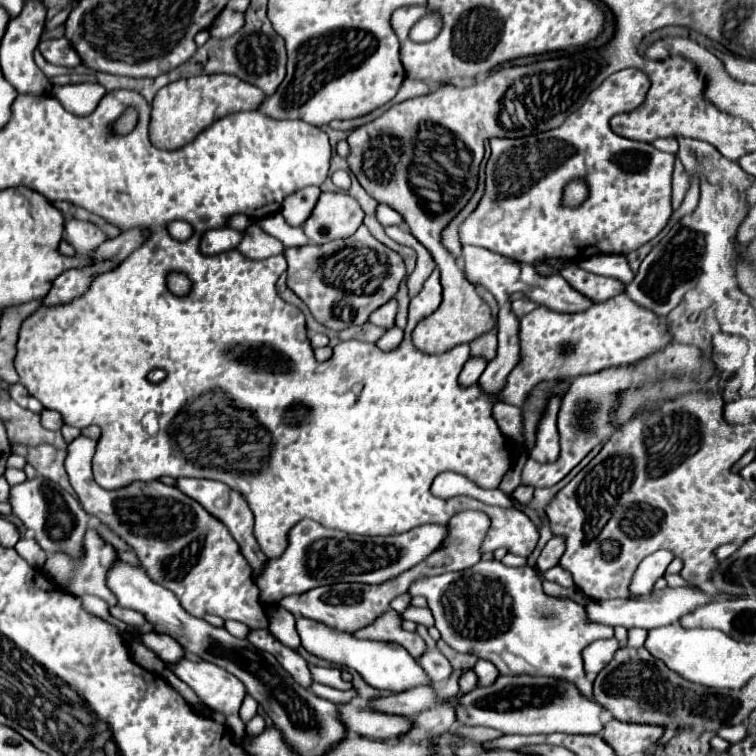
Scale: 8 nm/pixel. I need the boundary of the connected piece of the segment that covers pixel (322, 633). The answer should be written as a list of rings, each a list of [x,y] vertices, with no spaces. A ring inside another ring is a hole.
[[[296,617],[296,629],[302,637],[302,647],[306,647],[306,651],[310,651],[322,659],[356,669],[364,677],[364,681],[376,689],[398,693],[398,691],[416,687],[420,683],[430,683],[424,669],[410,657],[410,653],[404,647],[398,647],[398,643],[356,639],[350,633],[336,633],[330,627],[326,627],[324,623],[318,623],[312,619],[302,619],[302,617]]]

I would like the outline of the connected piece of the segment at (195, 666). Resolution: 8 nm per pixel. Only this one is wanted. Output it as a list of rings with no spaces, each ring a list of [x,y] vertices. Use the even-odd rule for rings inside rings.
[[[180,659],[178,663],[174,663],[170,667],[184,683],[188,683],[188,687],[194,693],[200,693],[200,699],[208,705],[208,708],[225,715],[226,724],[236,737],[244,736],[245,730],[240,730],[243,723],[239,717],[239,709],[244,697],[246,697],[246,687],[244,687],[242,681],[238,681],[234,675],[226,673],[226,669],[222,669],[222,667],[214,665],[214,663],[204,663],[204,661],[194,663],[194,661],[188,661],[188,659]]]

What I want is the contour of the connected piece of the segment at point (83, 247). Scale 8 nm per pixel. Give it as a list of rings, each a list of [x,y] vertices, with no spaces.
[[[72,219],[72,221],[68,221],[66,227],[64,227],[64,239],[76,249],[78,255],[84,255],[84,253],[94,251],[106,237],[104,237],[104,233],[102,233],[98,227],[94,227],[92,223]]]

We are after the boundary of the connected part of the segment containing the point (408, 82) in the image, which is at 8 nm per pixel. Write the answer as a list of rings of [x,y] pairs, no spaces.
[[[406,77],[400,91],[398,91],[398,95],[390,103],[394,105],[394,103],[400,103],[400,101],[406,101],[406,99],[412,99],[412,97],[420,97],[420,95],[426,95],[426,93],[430,93],[430,87],[426,83]]]

